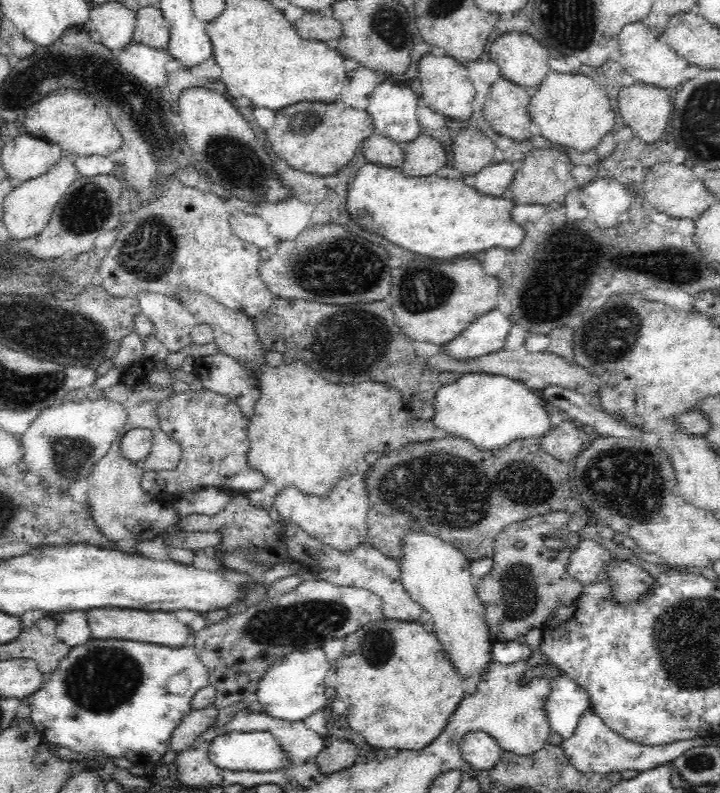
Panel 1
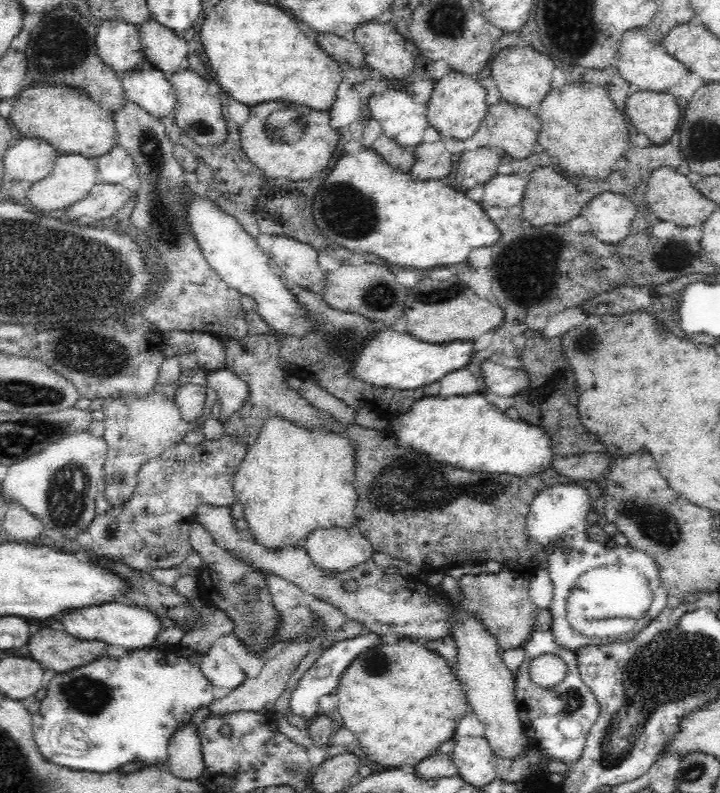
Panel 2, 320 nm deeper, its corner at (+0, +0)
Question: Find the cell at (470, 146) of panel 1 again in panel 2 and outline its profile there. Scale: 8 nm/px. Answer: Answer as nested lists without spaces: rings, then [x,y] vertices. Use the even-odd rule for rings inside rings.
[[[493,146],[464,151],[459,155],[456,186],[470,190],[486,184],[497,175],[496,169],[504,156],[506,154],[502,149]]]

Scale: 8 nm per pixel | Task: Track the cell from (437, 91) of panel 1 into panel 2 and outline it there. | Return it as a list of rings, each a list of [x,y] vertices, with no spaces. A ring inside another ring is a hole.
[[[452,72],[443,76],[432,91],[427,102],[427,121],[442,136],[454,140],[468,140],[476,134],[482,120],[486,118],[489,105],[486,100],[487,92],[471,75]]]

